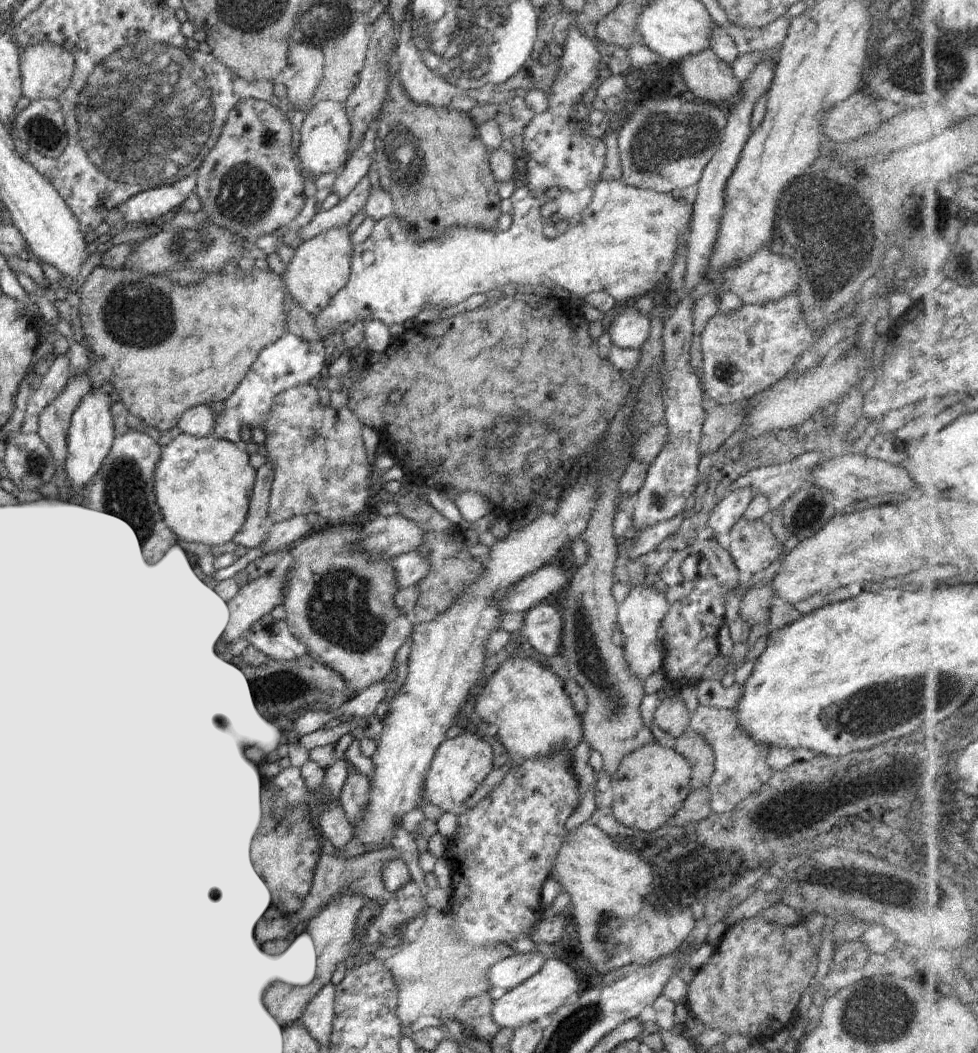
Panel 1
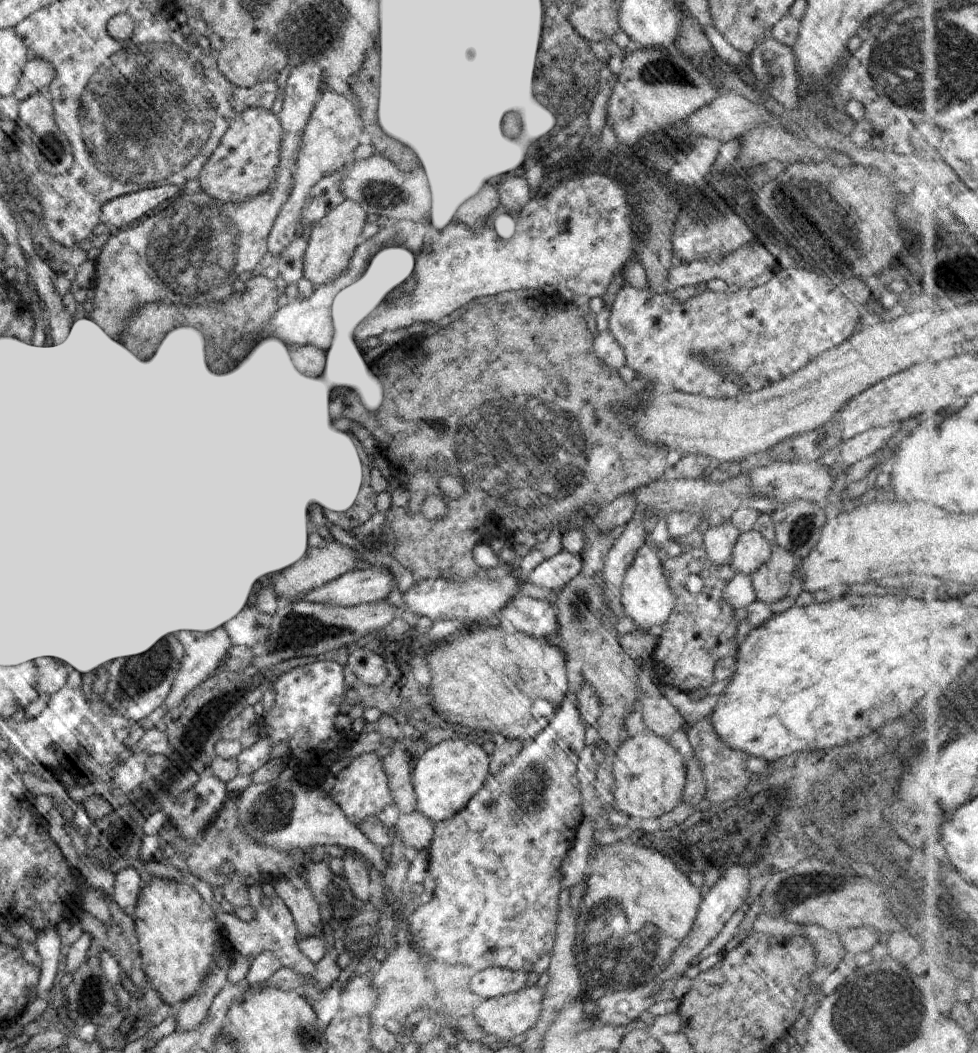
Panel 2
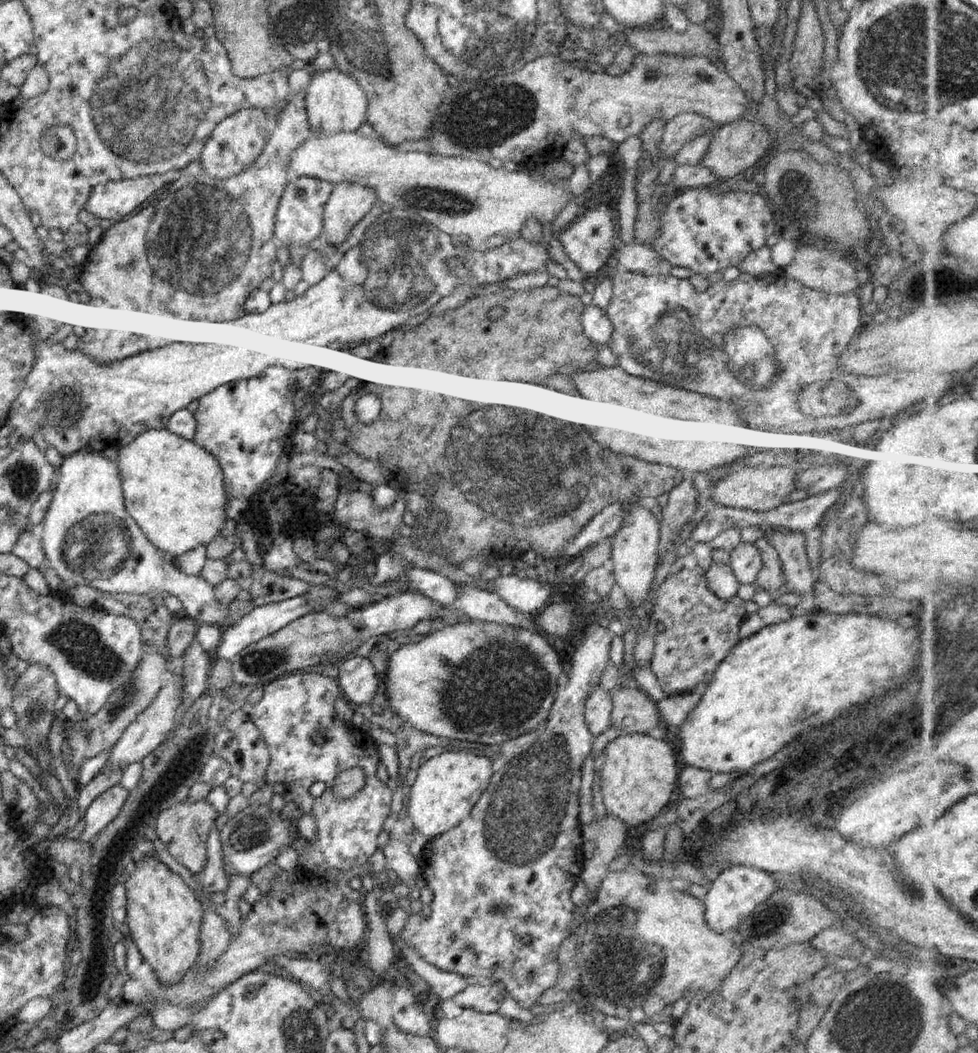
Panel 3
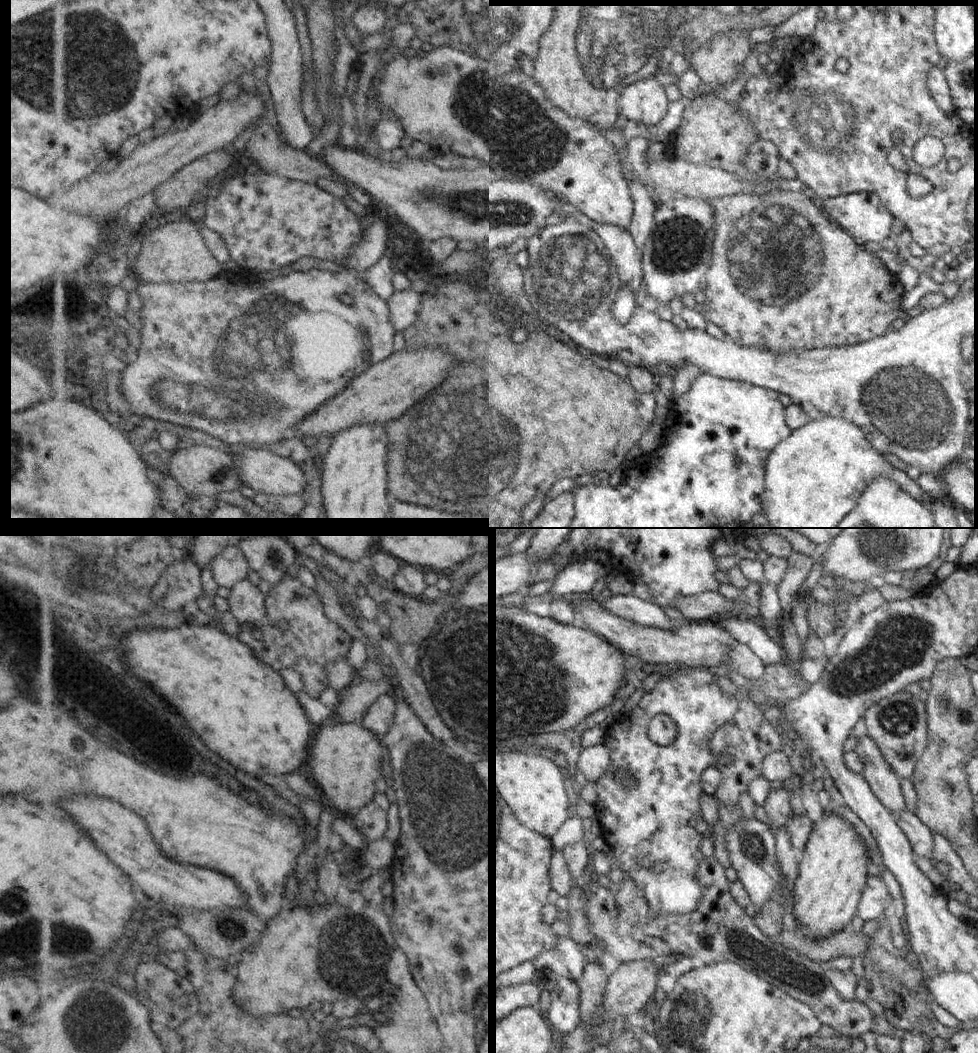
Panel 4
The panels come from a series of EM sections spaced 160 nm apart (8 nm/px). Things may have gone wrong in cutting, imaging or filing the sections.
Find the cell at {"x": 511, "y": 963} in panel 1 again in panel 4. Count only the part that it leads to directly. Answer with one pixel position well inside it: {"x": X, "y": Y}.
{"x": 507, "y": 998}

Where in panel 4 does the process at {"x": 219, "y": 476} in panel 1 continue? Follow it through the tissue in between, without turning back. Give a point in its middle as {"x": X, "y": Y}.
{"x": 813, "y": 478}

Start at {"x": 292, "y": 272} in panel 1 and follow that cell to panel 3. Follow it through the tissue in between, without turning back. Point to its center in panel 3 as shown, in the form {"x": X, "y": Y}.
{"x": 347, "y": 203}

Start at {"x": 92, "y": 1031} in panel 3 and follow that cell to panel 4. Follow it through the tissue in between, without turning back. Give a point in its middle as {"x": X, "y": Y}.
{"x": 719, "y": 930}

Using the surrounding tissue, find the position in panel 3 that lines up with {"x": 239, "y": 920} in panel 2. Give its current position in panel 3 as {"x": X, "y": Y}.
{"x": 238, "y": 928}

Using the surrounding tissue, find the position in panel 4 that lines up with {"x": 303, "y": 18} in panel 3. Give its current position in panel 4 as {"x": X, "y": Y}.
{"x": 671, "y": 33}

